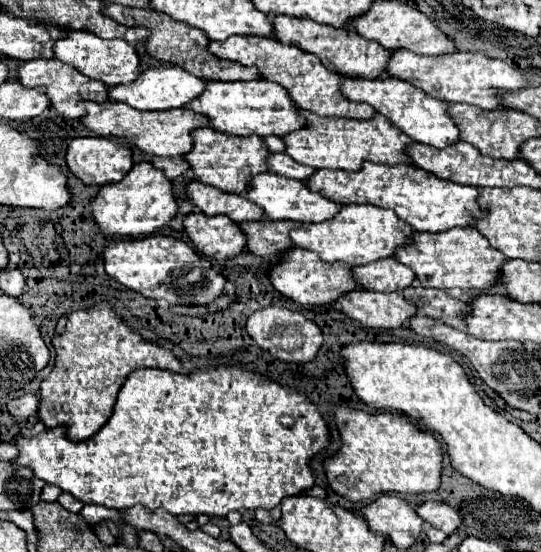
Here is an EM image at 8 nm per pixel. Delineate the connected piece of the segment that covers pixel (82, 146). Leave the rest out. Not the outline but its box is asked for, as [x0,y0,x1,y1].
[68,137,134,185]

